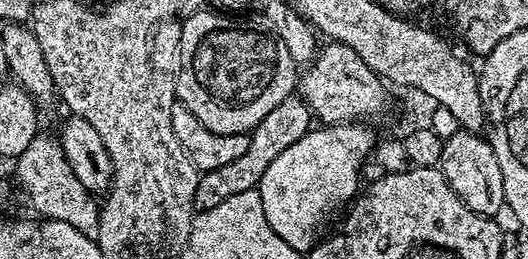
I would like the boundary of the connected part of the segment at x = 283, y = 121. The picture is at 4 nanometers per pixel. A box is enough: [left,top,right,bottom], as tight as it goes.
[194,94,312,212]

